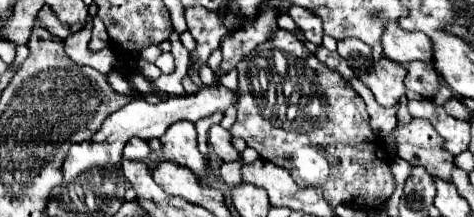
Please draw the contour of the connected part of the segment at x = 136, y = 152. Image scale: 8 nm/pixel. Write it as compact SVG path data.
M131 139L125 145L123 157L125 159L141 159L141 161L145 161L149 157L149 153L151 153L151 149L149 149L147 141L143 141L143 139Z

